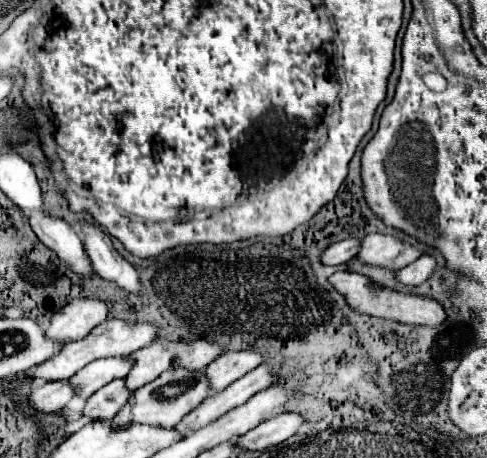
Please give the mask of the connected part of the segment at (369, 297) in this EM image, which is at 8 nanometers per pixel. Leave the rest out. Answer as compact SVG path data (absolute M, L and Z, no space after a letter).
M335 272L329 278L329 284L345 298L345 302L357 312L357 314L365 314L365 316L377 316L377 318L385 318L385 320L393 320L393 322L401 322L401 324L411 324L411 326L441 326L447 320L447 314L443 310L443 306L439 302L435 302L433 298L423 298L423 296L413 296L413 294L403 294L403 292L395 292L395 290L387 290L387 288L379 288L375 284L371 284L365 276L361 274L353 274L353 272Z

